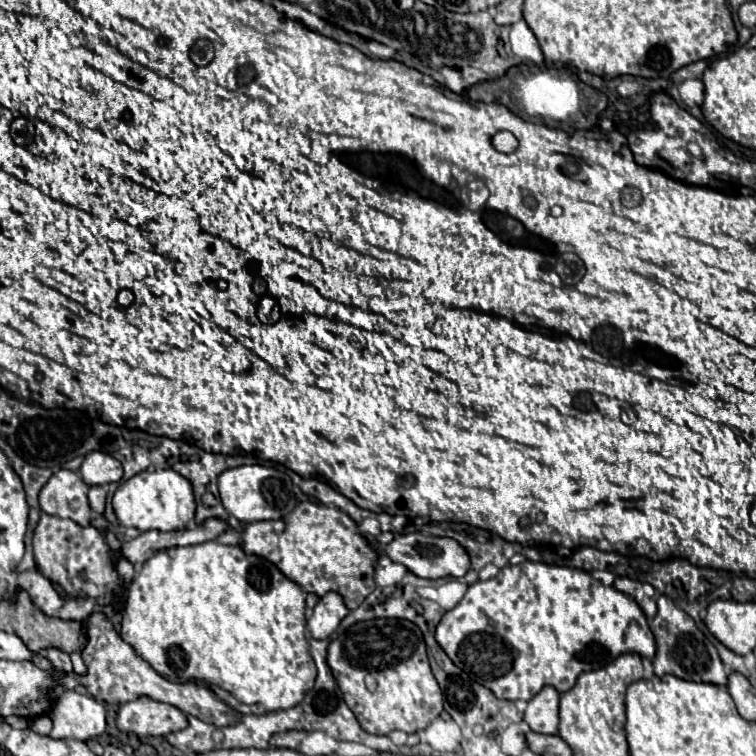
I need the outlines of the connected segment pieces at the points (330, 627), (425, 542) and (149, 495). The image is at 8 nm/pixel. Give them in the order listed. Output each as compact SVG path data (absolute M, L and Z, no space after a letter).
M329 592L325 594L323 598L319 598L311 618L307 620L307 628L311 630L311 636L317 638L317 640L325 640L329 638L339 622L349 614L349 610L345 608L343 604L343 598L335 592Z
M421 532L415 534L395 534L393 542L385 546L385 554L397 562L403 564L409 572L413 572L419 578L463 578L469 570L469 556L467 552L451 538L435 538L435 536L423 536Z
M155 470L155 472L139 472L137 476L125 480L113 496L113 510L123 528L137 528L141 532L147 530L185 530L195 520L195 496L193 486L177 474L175 470Z

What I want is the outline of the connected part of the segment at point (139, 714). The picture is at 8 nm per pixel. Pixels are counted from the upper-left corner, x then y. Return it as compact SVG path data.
M137 698L119 708L115 726L125 734L149 738L183 730L183 726L187 726L187 718L171 704L155 702L151 698Z

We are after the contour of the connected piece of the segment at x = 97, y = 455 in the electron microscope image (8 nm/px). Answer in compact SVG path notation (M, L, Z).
M89 452L81 464L81 478L89 486L103 486L111 482L121 482L123 466L119 460L105 452Z

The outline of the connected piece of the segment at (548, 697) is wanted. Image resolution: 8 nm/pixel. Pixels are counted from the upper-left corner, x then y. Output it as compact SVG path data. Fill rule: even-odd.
M545 686L535 698L529 700L525 718L533 732L539 734L557 734L559 728L559 692L551 686Z

